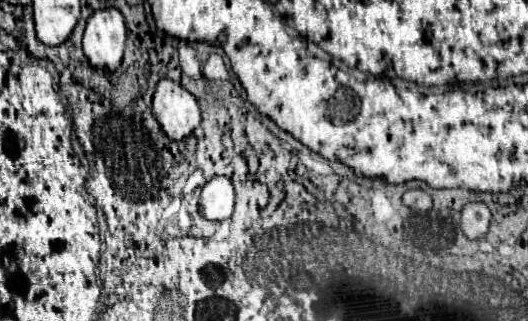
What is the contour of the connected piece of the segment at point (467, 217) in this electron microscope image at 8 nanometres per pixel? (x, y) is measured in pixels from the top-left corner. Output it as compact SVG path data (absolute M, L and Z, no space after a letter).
M468 203L462 209L460 227L468 239L480 239L488 233L490 227L490 211L484 203Z

